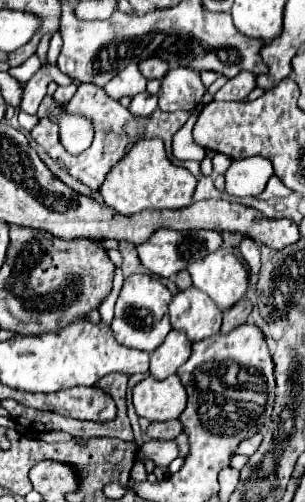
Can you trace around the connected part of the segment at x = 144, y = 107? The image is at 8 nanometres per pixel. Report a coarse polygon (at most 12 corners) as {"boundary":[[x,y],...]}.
{"boundary":[[142,91],[132,97],[132,115],[150,115],[158,107],[158,97]]}

